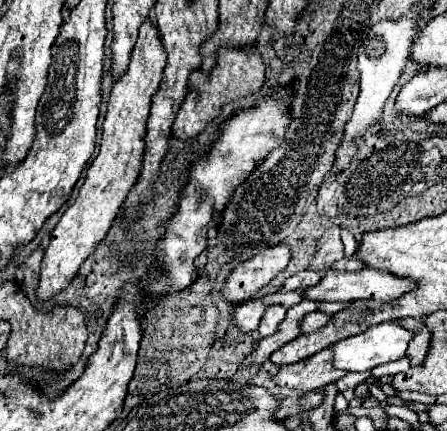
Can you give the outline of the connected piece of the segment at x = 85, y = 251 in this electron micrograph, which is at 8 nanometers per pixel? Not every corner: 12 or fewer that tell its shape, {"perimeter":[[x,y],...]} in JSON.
{"perimeter":[[150,21],[112,87],[100,151],[52,231],[36,291],[66,289],[142,167],[166,51]]}

